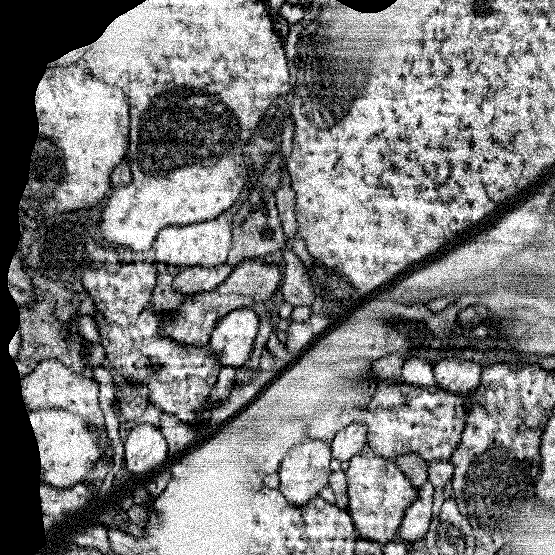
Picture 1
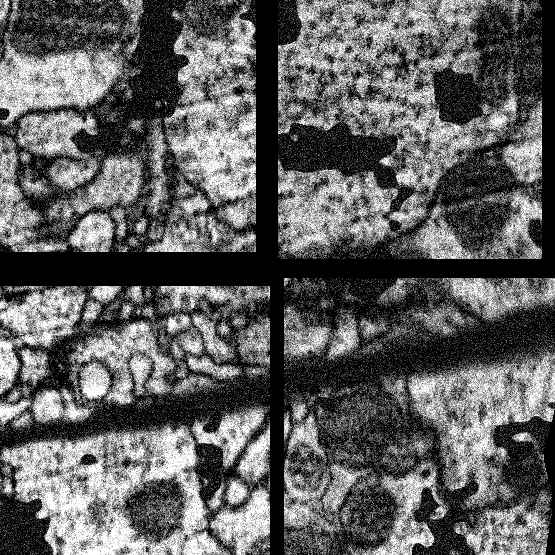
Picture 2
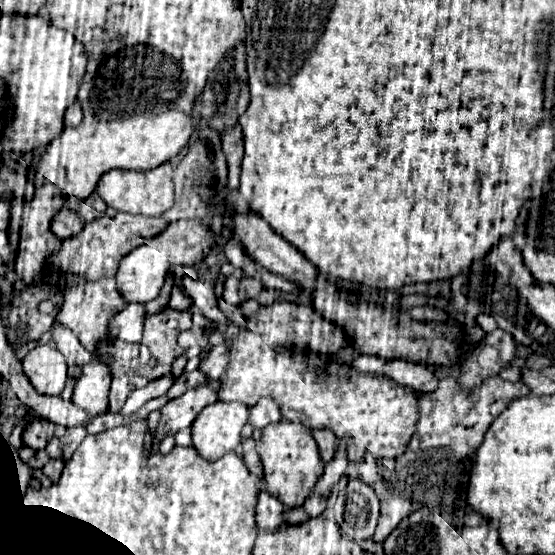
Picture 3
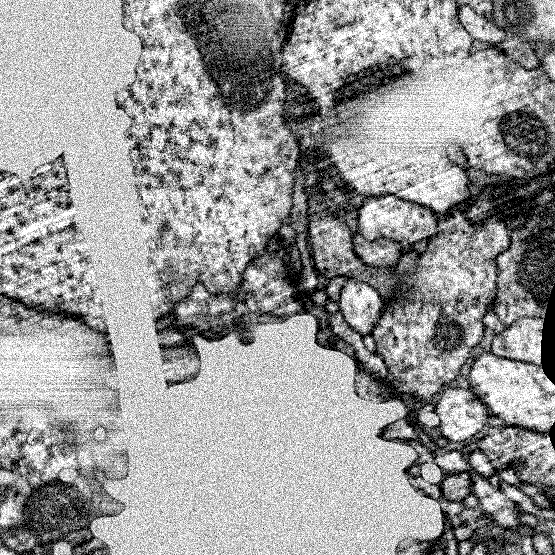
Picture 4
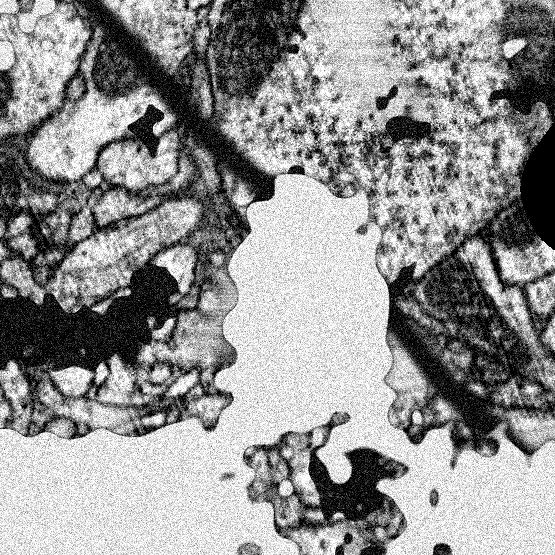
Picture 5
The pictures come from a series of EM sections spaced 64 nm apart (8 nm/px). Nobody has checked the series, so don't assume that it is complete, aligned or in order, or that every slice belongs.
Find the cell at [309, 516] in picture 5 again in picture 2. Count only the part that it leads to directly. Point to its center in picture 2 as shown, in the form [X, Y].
[236, 493]

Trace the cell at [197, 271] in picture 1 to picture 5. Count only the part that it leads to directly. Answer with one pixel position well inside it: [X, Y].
[116, 205]

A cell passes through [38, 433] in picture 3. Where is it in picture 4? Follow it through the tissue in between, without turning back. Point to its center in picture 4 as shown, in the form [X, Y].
[457, 486]

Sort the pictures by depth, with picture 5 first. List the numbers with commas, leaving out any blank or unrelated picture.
5, 3, 1, 2, 4

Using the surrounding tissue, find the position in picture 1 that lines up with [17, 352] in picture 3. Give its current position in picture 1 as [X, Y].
[119, 439]

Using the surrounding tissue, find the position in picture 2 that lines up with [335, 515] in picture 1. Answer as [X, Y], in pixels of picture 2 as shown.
[180, 431]

